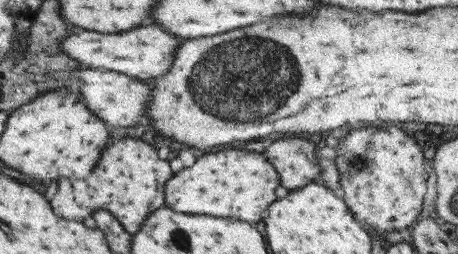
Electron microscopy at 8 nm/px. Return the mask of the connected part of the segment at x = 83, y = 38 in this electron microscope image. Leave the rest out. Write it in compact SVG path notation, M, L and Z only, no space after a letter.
M157 24L135 28L131 32L97 33L75 27L61 42L62 51L69 55L83 68L101 69L118 72L143 81L160 77L171 68L175 46L179 44L181 36L175 36L165 32L163 27Z

